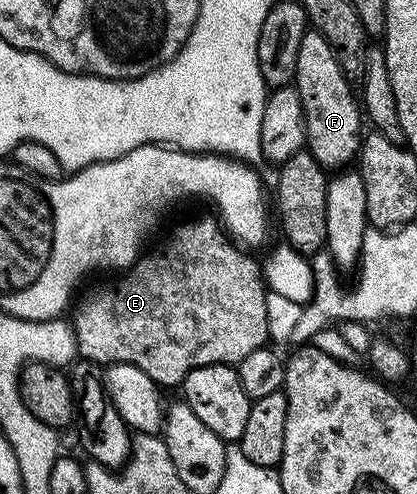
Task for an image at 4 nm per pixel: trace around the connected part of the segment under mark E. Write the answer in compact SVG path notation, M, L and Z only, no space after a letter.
M214 215L183 224L160 252L148 251L116 280L99 284L79 304L73 327L78 355L92 364L128 364L145 370L164 389L182 385L193 370L210 364L238 366L253 350L268 343L266 296L269 291L260 261L232 240Z

